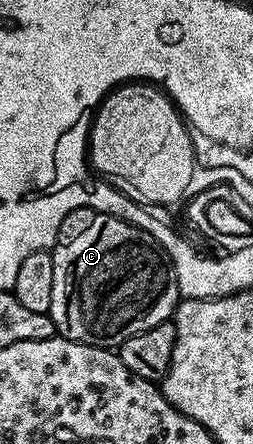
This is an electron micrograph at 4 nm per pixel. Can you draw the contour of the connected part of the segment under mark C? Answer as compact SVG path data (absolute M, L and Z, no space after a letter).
M76 209L63 219L63 223L57 232L57 243L51 250L55 263L55 284L51 287L51 307L49 318L53 320L53 328L60 336L69 341L78 341L84 345L99 345L102 347L120 347L124 341L131 339L131 335L139 335L139 331L147 331L147 327L155 327L159 323L172 318L179 300L177 292L177 276L173 270L173 264L165 256L165 250L158 241L147 231L143 231L138 225L132 225L130 221L124 221L121 217L112 217L108 211L96 209Z

